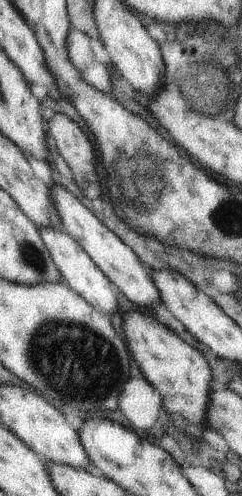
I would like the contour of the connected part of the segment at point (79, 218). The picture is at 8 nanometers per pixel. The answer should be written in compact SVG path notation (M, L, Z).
M61 185L51 189L51 197L61 217L61 232L71 235L87 251L93 263L109 277L109 281L119 289L119 293L123 293L129 301L138 306L151 307L163 303L161 293L151 279L153 268L147 267L129 245L125 245L111 229L107 229L91 209L87 209L73 193Z

